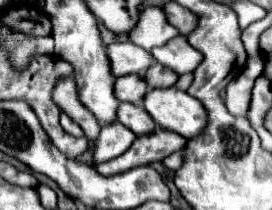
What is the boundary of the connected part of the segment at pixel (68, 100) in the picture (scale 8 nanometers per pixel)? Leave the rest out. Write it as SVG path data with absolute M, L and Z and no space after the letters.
M66 76L66 80L58 80L56 88L54 88L54 104L58 104L58 108L68 114L82 130L84 136L88 140L94 140L100 132L100 124L96 122L96 118L86 112L86 108L80 104L78 94L76 94L76 82L72 76Z

